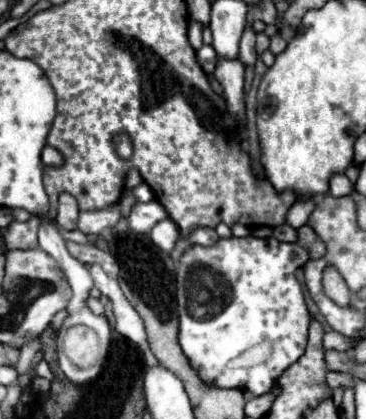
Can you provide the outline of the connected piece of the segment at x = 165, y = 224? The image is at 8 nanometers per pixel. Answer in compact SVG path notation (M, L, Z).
M163 219L163 221L159 221L159 223L151 229L149 237L151 237L151 241L153 241L159 249L163 249L163 251L169 253L169 251L173 249L175 241L179 239L179 229L177 229L177 225L175 225L171 219Z

